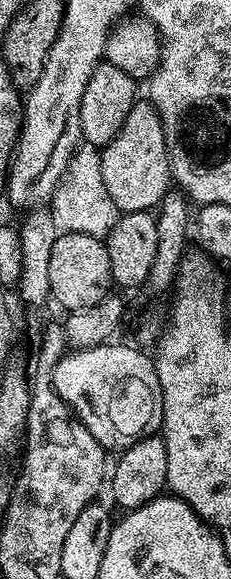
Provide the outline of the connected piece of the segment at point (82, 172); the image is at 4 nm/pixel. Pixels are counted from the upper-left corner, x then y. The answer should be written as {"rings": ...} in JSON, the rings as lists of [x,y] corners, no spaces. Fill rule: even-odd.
{"rings":[[[81,145],[75,151],[75,155],[70,159],[67,170],[62,174],[57,188],[53,190],[53,196],[48,204],[50,219],[52,220],[53,231],[60,235],[68,233],[86,233],[99,238],[105,237],[111,227],[115,225],[120,211],[111,197],[108,196],[107,189],[104,188],[102,177],[100,176],[101,151],[94,146]]]}

